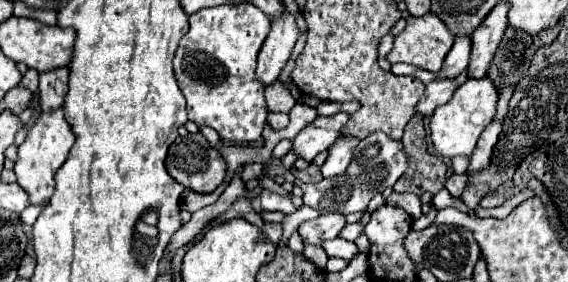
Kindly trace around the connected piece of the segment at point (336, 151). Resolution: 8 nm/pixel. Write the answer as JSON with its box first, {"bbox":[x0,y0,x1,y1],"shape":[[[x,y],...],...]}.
{"bbox":[321,138,359,178],"shape":[[[341,138],[341,140],[337,140],[329,148],[327,162],[321,166],[323,178],[337,178],[337,176],[341,176],[347,170],[349,162],[351,162],[351,154],[353,154],[357,144],[359,144],[359,140],[355,140],[355,138]]]}

